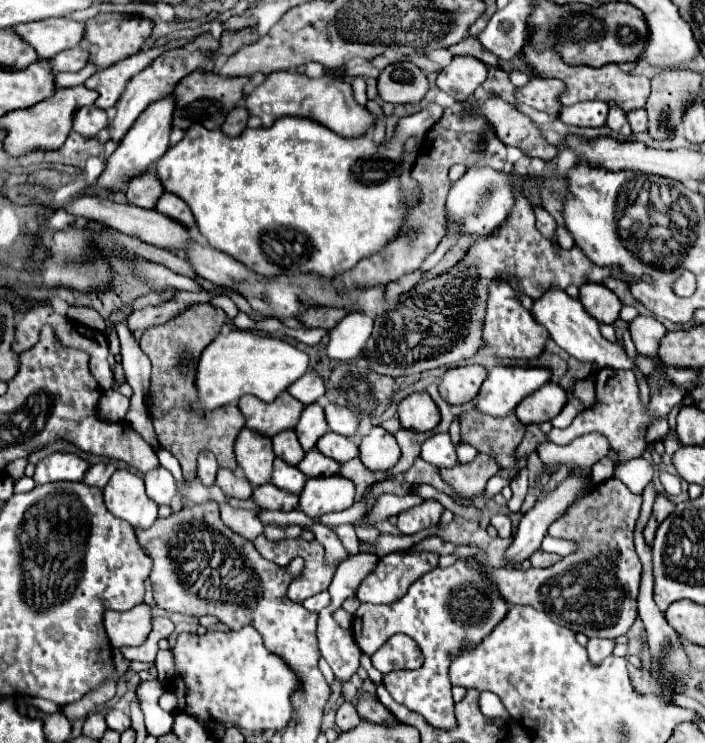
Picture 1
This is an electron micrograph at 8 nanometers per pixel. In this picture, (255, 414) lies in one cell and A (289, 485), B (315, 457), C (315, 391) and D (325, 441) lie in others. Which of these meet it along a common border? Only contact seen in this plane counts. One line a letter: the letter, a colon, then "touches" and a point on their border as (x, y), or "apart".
A: apart
B: apart
C: touches (295, 398)
D: apart

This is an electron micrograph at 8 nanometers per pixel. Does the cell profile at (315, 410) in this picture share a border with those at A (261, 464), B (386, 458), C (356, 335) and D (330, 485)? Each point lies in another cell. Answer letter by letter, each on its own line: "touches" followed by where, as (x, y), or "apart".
A: apart
B: apart
C: apart
D: apart

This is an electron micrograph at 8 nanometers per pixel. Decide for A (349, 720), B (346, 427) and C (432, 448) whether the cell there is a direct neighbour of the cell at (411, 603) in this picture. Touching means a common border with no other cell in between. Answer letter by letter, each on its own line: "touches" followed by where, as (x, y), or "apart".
A: apart
B: apart
C: apart

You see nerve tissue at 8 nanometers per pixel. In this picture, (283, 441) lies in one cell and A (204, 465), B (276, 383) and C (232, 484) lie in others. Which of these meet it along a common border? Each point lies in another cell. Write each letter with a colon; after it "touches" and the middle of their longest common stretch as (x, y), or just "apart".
A: apart
B: apart
C: apart

